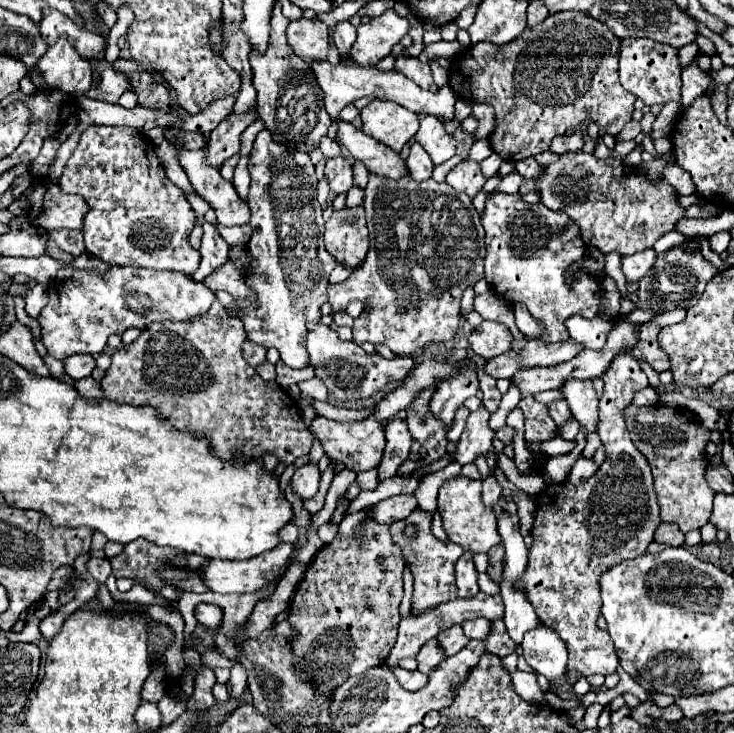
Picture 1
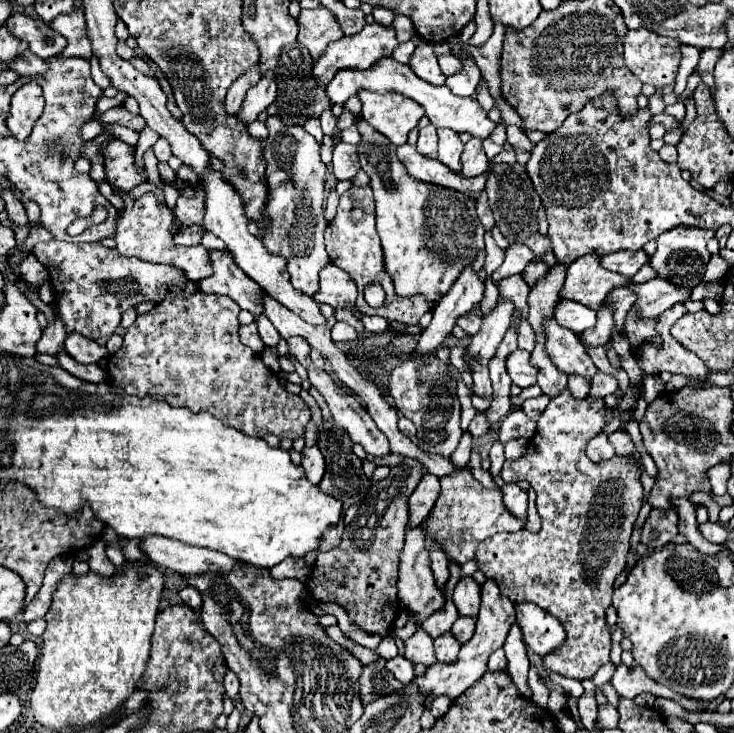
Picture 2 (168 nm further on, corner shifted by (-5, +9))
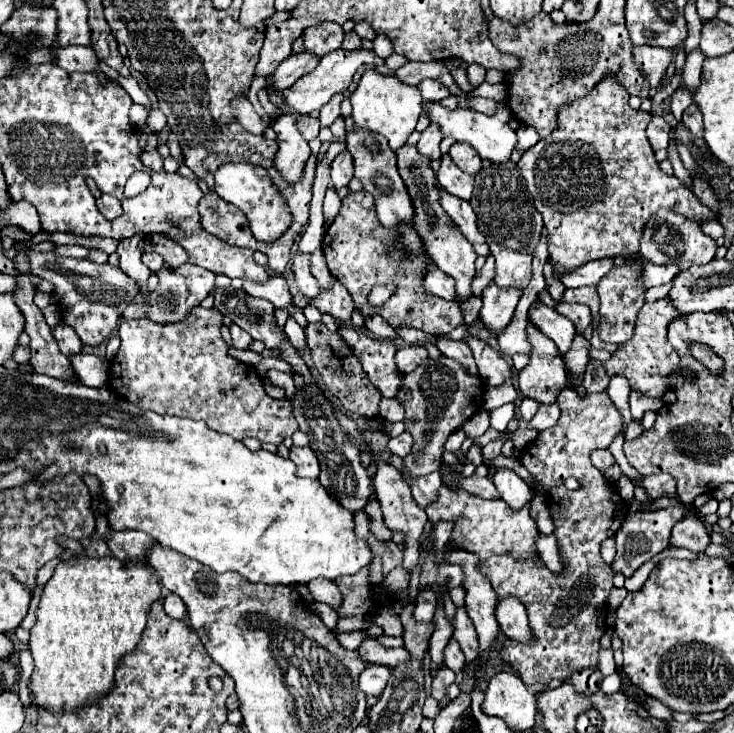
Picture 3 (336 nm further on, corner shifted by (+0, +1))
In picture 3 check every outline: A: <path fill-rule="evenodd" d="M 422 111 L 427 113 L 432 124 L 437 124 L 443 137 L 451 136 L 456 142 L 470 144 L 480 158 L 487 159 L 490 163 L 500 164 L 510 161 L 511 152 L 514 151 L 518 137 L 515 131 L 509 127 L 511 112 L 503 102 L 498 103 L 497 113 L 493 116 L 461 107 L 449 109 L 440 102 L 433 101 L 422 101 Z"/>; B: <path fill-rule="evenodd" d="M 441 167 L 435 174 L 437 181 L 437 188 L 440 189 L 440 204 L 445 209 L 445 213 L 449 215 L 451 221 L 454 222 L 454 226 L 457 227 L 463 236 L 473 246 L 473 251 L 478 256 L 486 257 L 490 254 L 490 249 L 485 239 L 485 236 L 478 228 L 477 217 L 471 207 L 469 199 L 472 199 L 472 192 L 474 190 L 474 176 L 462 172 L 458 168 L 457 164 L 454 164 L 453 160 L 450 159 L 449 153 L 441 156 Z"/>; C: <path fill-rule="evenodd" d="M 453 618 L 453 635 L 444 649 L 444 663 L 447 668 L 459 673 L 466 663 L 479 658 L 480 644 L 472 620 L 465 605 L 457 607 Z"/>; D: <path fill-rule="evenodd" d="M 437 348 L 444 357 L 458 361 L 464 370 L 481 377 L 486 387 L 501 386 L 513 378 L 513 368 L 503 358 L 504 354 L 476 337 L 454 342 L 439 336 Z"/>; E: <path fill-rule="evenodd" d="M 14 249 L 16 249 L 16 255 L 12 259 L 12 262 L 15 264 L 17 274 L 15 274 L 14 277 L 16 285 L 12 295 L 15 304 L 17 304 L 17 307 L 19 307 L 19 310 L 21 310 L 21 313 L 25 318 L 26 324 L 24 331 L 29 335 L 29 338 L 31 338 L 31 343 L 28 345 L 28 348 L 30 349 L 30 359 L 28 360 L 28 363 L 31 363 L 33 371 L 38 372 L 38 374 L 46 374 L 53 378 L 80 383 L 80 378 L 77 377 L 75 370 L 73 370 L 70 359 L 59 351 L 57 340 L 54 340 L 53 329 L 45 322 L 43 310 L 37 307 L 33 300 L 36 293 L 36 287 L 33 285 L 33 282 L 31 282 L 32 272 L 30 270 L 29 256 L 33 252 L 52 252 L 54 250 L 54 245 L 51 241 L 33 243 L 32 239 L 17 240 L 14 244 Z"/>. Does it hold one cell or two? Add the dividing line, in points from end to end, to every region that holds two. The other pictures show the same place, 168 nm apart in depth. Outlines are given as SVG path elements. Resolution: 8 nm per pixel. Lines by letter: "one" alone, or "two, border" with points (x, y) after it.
A: one
B: two, border (437, 181), (450, 194), (468, 200)
C: two, border (452, 636), (460, 645), (461, 653), (466, 662)
D: two, border (466, 342), (472, 353), (478, 375)
E: one

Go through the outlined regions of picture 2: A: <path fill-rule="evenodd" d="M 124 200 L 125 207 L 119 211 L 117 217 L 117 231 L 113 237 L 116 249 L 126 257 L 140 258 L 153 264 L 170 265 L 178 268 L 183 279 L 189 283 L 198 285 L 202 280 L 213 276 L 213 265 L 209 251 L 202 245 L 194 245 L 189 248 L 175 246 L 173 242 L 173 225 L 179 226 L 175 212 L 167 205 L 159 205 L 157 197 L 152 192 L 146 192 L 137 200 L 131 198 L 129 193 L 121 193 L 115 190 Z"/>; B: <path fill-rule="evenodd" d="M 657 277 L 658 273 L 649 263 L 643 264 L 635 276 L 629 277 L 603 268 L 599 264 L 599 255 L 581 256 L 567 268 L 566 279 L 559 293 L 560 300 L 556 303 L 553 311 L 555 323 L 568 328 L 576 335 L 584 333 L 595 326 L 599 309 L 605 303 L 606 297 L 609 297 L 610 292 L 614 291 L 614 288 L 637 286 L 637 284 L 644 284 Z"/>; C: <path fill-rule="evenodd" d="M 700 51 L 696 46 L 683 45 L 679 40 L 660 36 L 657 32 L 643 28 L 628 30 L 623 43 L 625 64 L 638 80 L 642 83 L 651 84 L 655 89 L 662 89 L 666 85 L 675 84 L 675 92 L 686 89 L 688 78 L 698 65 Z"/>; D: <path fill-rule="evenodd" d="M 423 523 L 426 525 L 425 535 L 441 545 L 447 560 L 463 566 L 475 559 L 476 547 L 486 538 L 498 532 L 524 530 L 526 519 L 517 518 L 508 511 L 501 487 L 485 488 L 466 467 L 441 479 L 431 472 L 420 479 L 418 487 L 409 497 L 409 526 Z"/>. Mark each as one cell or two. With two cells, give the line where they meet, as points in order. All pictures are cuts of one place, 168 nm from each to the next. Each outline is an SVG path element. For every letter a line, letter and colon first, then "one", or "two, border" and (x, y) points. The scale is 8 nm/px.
A: one
B: two, border (560, 299), (578, 301), (598, 312)
C: two, border (682, 44), (680, 47), (680, 60), (674, 80), (675, 83)
D: two, border (440, 479), (439, 494), (425, 522)

